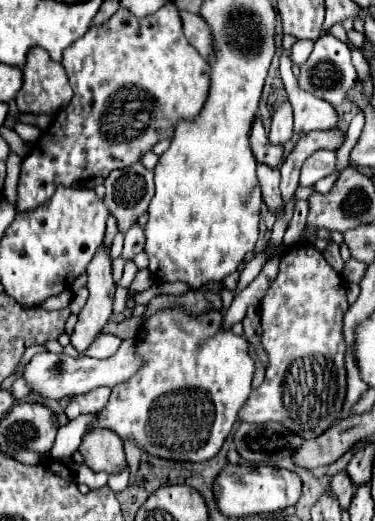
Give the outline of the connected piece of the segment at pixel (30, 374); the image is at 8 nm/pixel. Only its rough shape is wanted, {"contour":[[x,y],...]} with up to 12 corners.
{"contour":[[123,340],[107,360],[41,352],[23,372],[29,390],[61,402],[129,380],[143,364]]}

